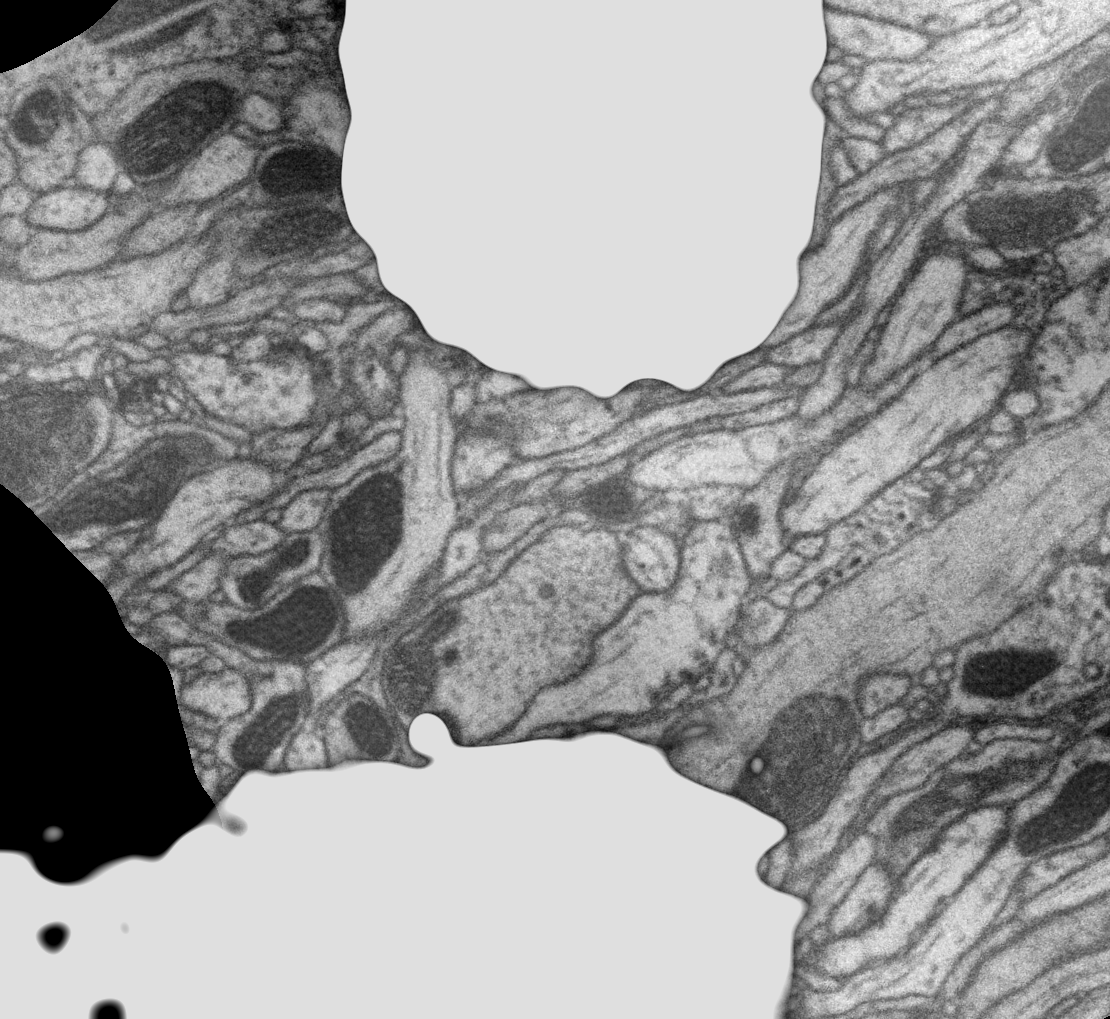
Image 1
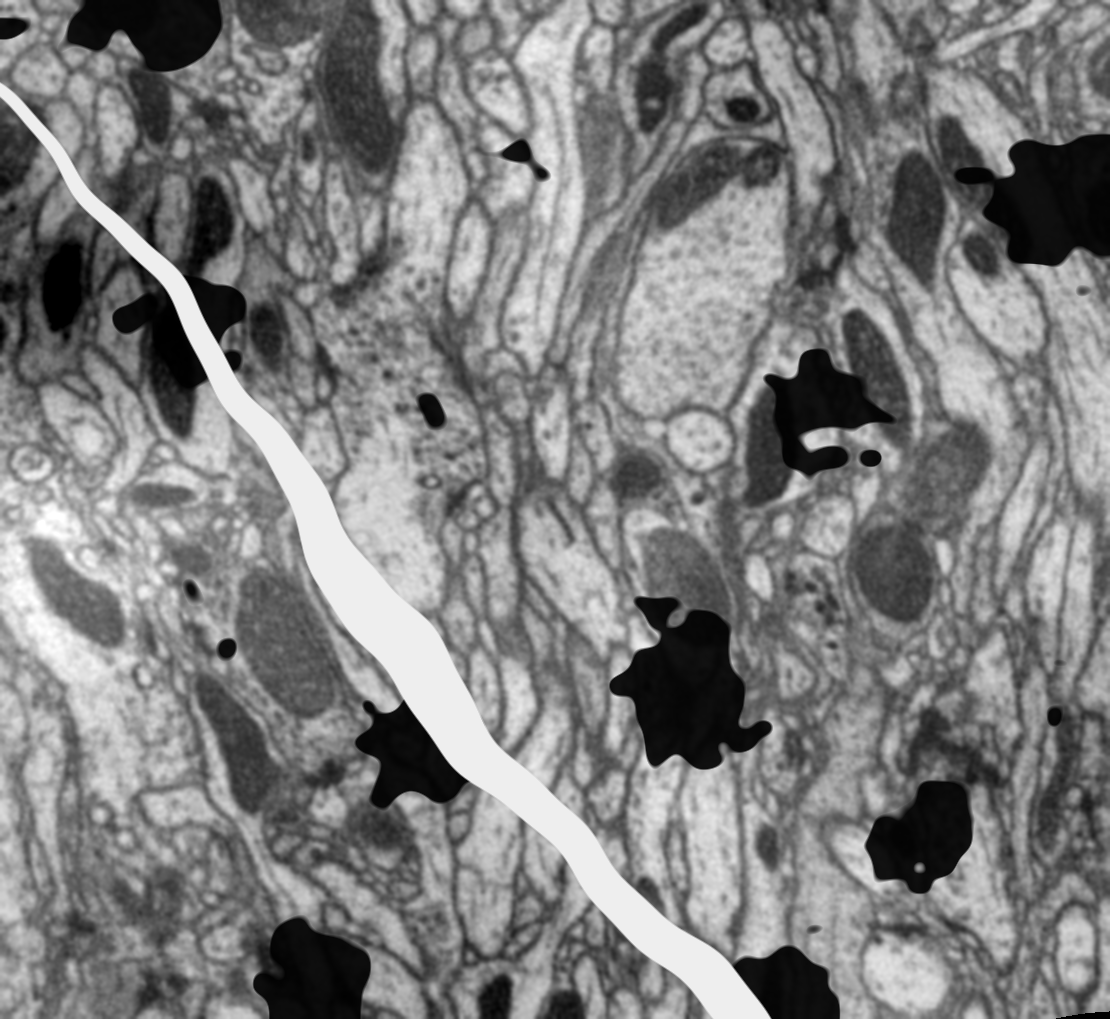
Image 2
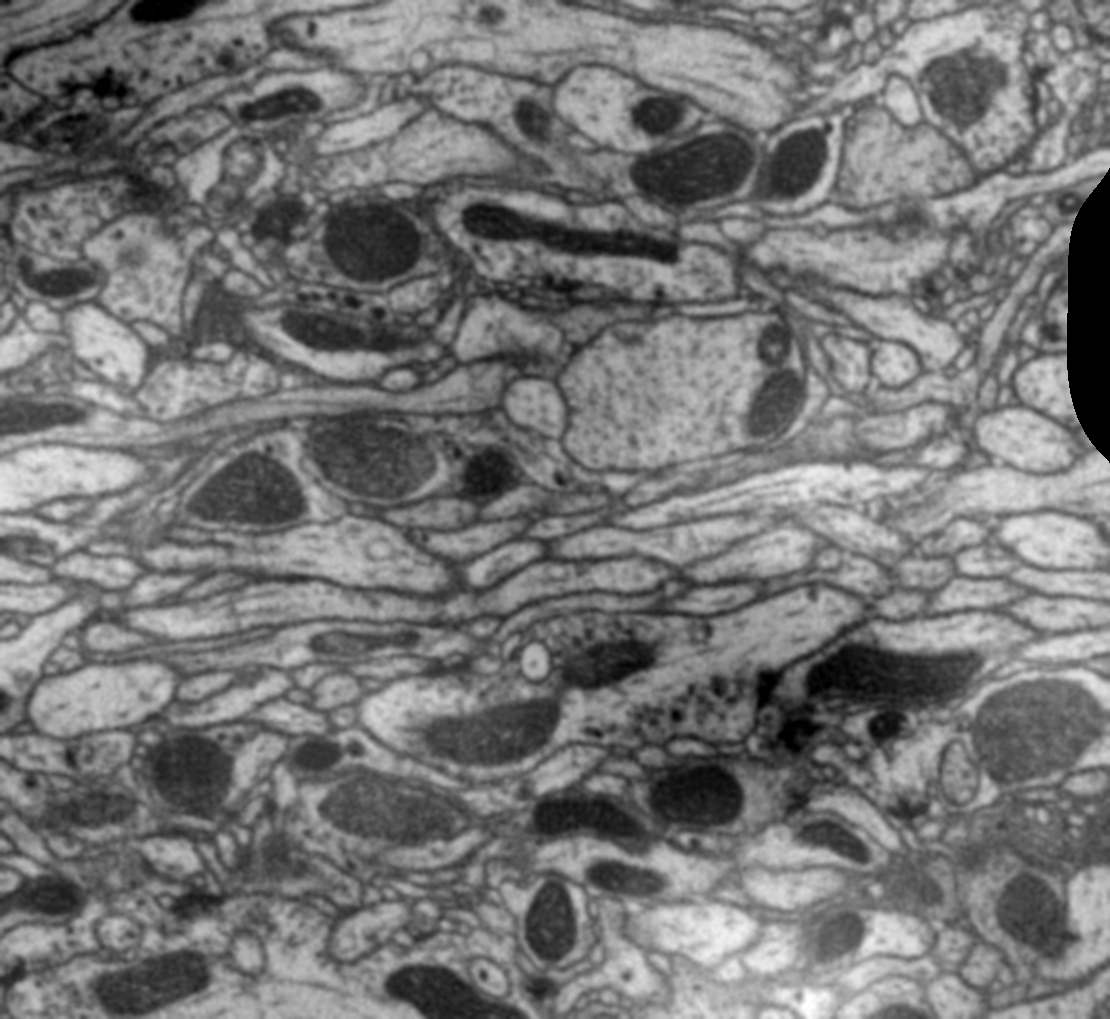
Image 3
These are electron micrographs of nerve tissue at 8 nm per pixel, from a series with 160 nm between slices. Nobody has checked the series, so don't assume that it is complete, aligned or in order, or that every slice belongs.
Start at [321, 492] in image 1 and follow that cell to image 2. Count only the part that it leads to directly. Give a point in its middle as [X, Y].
[469, 258]

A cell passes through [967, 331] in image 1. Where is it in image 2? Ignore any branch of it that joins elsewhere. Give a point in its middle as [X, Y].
[675, 842]

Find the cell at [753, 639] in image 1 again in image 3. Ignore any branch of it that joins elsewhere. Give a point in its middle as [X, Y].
[412, 297]

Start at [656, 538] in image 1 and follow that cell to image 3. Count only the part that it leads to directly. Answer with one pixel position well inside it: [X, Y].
[534, 404]

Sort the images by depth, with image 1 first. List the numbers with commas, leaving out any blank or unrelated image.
1, 2, 3

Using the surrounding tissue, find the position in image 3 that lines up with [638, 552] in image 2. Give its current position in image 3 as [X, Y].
[421, 491]

